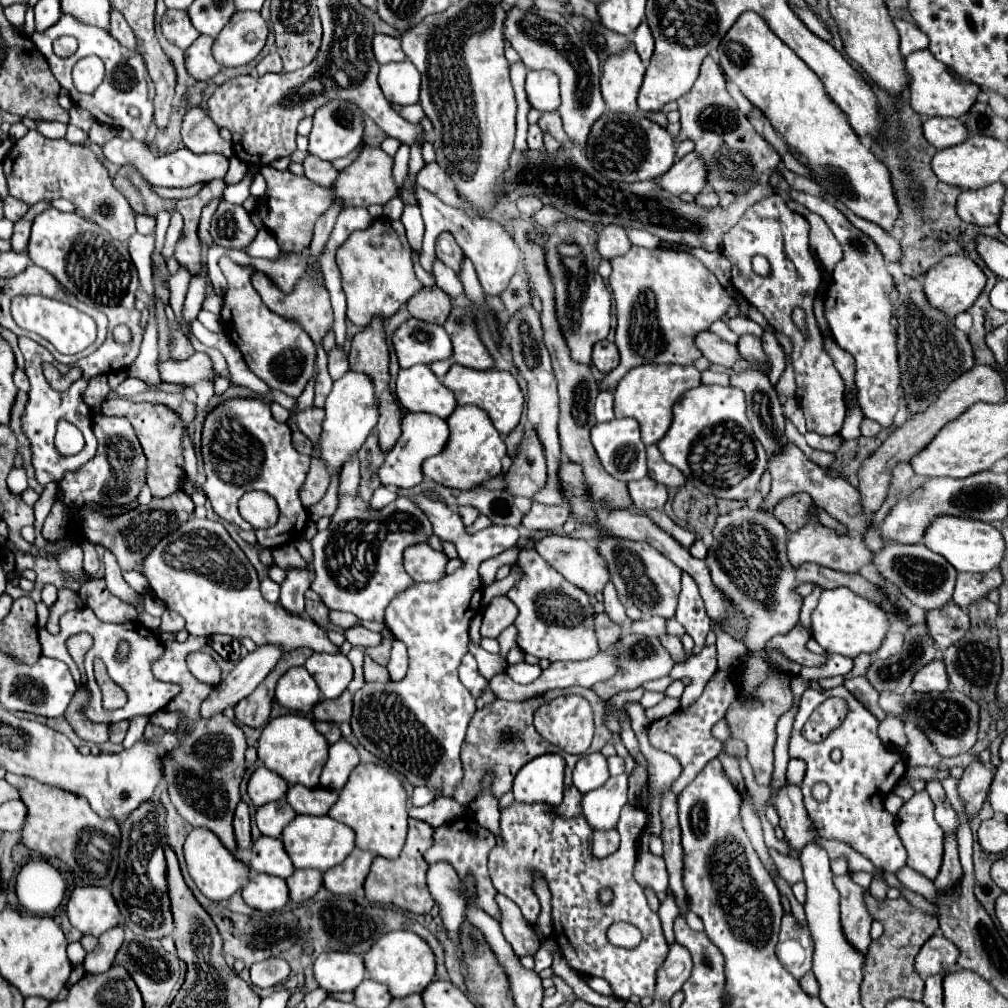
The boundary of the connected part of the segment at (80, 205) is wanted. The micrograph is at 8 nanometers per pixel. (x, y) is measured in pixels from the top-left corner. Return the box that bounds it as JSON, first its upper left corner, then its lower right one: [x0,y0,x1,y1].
[4,130,134,242]

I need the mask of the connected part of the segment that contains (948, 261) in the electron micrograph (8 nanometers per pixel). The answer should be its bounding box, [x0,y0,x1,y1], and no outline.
[924,256,986,320]

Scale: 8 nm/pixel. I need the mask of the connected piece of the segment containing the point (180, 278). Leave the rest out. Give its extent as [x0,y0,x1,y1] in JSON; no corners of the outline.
[170,268,190,326]

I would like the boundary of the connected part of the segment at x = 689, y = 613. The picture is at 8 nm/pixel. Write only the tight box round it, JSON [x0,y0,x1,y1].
[676,574,710,654]

